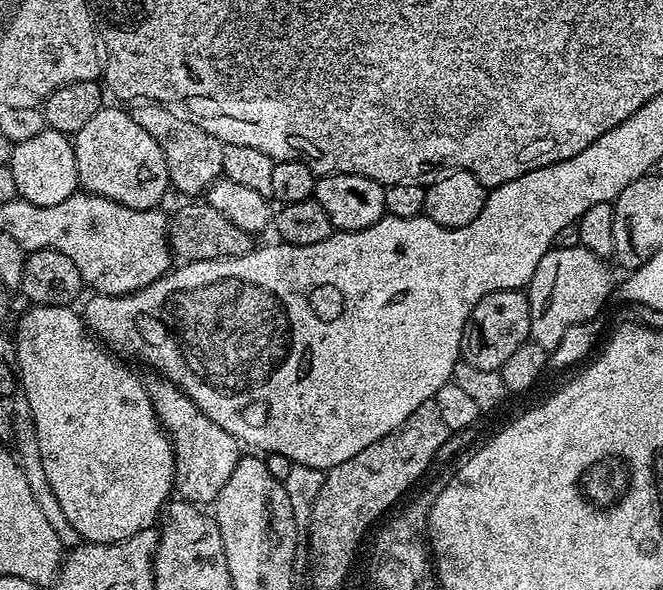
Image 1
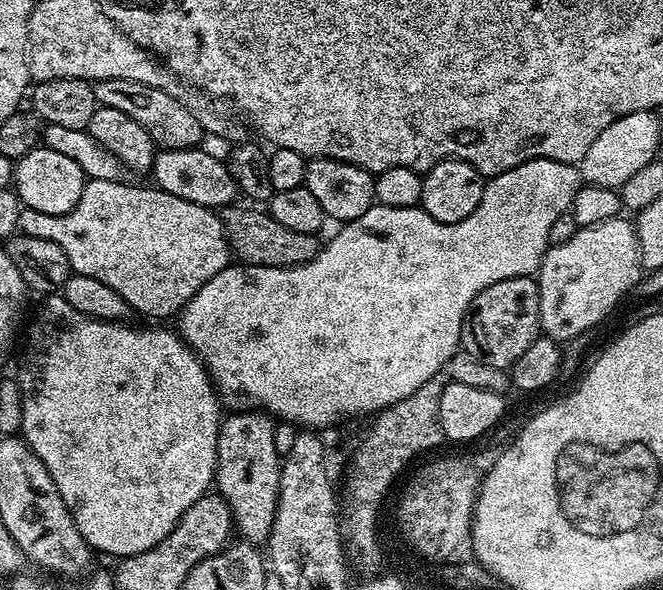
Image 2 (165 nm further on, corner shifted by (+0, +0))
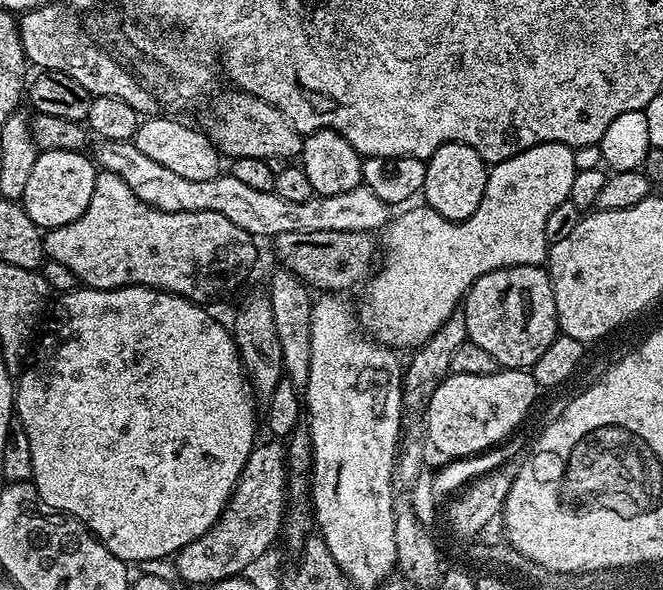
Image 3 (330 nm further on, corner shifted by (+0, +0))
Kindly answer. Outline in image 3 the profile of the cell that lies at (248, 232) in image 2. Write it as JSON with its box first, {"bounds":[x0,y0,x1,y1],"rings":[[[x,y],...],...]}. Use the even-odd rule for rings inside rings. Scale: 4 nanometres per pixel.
{"bounds":[274,230,373,294],"rings":[[[314,230],[278,234],[274,238],[274,244],[276,256],[280,259],[279,267],[290,270],[298,279],[303,280],[309,289],[321,288],[319,291],[324,294],[340,294],[343,288],[350,288],[369,275],[373,267],[370,237],[368,232]]]}

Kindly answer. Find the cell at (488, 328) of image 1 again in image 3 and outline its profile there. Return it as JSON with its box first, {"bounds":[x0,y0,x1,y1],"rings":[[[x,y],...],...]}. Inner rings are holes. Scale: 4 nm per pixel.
{"bounds":[462,264,558,370],"rings":[[[535,264],[499,268],[490,274],[482,274],[472,283],[472,289],[464,297],[462,311],[468,331],[468,340],[482,346],[482,350],[487,350],[496,359],[497,365],[504,370],[510,368],[532,369],[534,362],[538,362],[538,358],[542,358],[546,346],[550,346],[550,342],[554,342],[558,335],[552,280],[543,267]]]}

